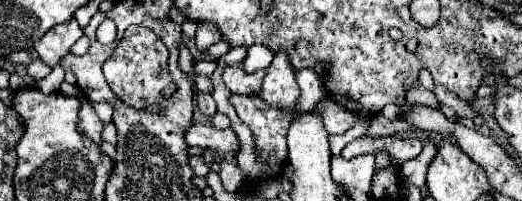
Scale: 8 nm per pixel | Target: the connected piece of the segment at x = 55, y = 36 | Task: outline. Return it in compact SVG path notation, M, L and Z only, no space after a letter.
M72 19L72 21L64 23L64 25L56 25L54 29L50 29L40 41L34 43L34 49L38 51L40 59L48 67L56 67L60 63L60 59L70 53L72 45L80 37L82 37L82 29L76 23L76 19Z

